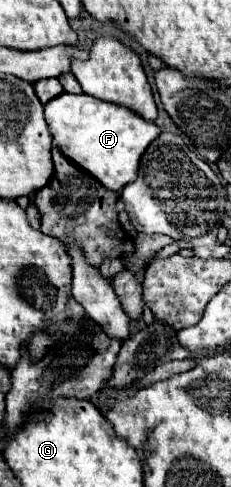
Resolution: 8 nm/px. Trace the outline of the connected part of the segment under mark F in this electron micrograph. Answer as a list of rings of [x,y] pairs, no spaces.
[[[63,92],[61,96],[49,100],[45,104],[45,120],[61,152],[65,152],[65,156],[69,156],[89,174],[97,176],[105,188],[115,192],[137,178],[141,154],[161,134],[161,128],[155,122],[141,118],[125,106],[99,100],[85,92]]]

